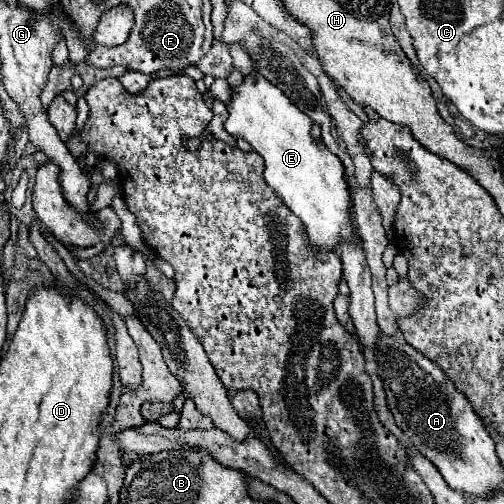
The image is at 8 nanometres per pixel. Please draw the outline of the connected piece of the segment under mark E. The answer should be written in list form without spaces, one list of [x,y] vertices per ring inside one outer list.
[[[252,73],[244,77],[244,81],[236,87],[232,87],[230,103],[228,107],[228,119],[224,121],[224,129],[234,137],[234,139],[244,139],[252,145],[256,153],[262,155],[266,169],[264,169],[264,179],[266,183],[282,197],[282,201],[292,209],[296,217],[306,225],[306,233],[310,241],[322,249],[336,249],[338,241],[344,237],[352,237],[352,225],[350,225],[350,193],[344,181],[344,165],[336,155],[320,141],[310,135],[312,129],[312,119],[302,113],[292,101],[276,89],[270,81],[260,77],[258,73]]]

